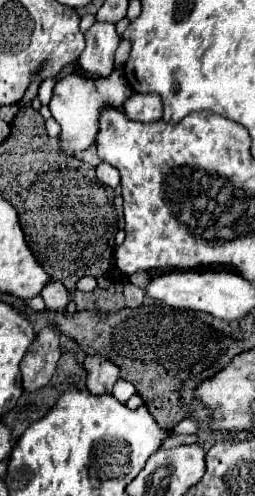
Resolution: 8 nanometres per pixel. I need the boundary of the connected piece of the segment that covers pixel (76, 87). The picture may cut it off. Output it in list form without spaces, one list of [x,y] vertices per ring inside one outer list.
[[[117,68],[109,78],[87,78],[81,74],[69,74],[61,78],[55,88],[53,88],[53,98],[51,98],[51,114],[61,126],[61,140],[63,140],[63,152],[67,154],[77,154],[81,150],[87,150],[95,136],[97,136],[97,122],[99,114],[103,112],[105,106],[123,106],[123,100],[131,94],[131,88],[125,80],[123,68]]]

